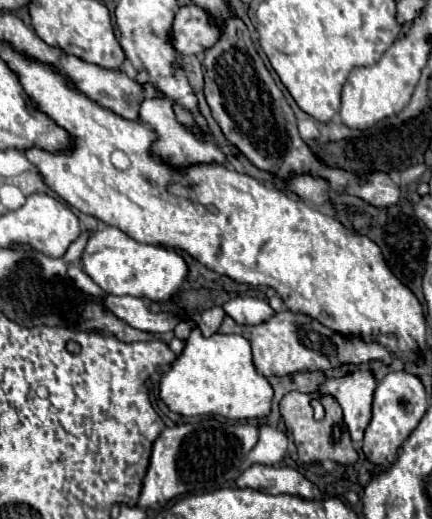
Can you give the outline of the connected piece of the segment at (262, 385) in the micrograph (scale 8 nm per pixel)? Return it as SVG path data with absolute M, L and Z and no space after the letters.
M193 329L183 353L161 375L159 397L173 413L185 417L211 413L229 419L259 419L271 411L273 389L269 381L255 371L251 345L245 337L215 333L205 339L199 329Z

